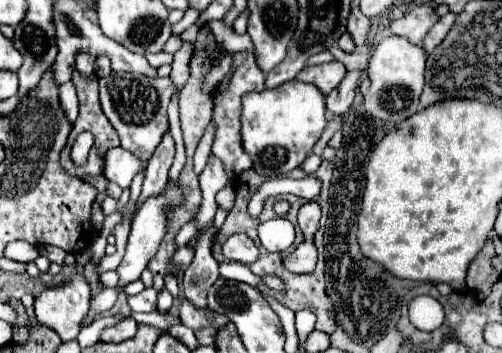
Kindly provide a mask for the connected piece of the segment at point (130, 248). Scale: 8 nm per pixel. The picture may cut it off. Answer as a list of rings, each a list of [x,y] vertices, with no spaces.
[[[171,182],[159,196],[147,200],[139,212],[135,214],[133,218],[133,224],[131,224],[131,232],[129,232],[129,242],[127,242],[127,250],[125,250],[125,256],[121,260],[121,264],[117,266],[117,274],[119,274],[119,282],[117,282],[117,290],[123,292],[127,284],[135,282],[141,278],[141,272],[147,268],[147,262],[155,256],[161,240],[163,240],[163,234],[165,234],[165,210],[167,206],[179,206],[183,202],[183,194],[179,190],[179,184],[177,182]]]

